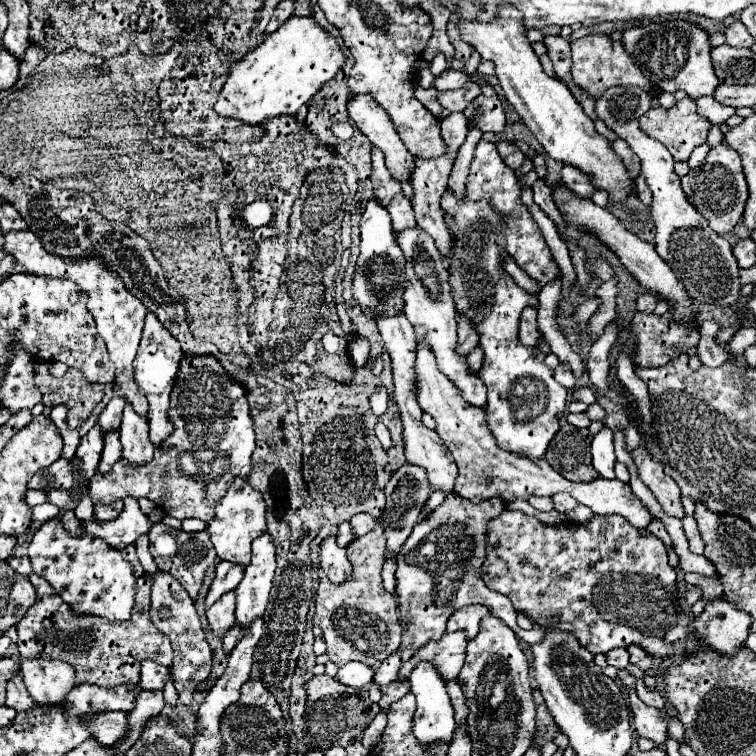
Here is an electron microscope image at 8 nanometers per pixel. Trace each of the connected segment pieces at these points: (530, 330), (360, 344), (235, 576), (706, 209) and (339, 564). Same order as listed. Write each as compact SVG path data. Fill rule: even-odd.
M532 306L524 308L524 312L520 316L518 338L524 346L536 346L538 340L542 338L542 334L538 332L538 326L536 326L536 308L532 308Z
M354 338L350 342L350 358L356 366L366 366L366 358L368 358L368 352L370 352L370 346L366 340L358 340Z
M220 562L216 566L216 578L210 586L210 592L206 596L206 608L210 608L224 592L234 590L240 580L242 580L244 568L240 568L240 564L228 564L228 562Z
M726 144L712 148L706 160L698 168L682 176L682 188L684 188L688 202L708 220L710 228L716 234L732 232L732 228L742 218L744 204L748 200L748 188L746 188L746 180L742 174L742 162L740 162L738 152L734 152Z
M326 538L322 542L320 566L332 584L344 584L352 578L352 564L346 556L346 550L340 548L334 538Z

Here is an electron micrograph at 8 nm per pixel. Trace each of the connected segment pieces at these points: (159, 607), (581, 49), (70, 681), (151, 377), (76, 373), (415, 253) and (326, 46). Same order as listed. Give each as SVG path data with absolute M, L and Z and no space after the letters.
M158 570L152 574L152 602L150 602L150 620L152 624L170 638L174 648L174 660L170 666L170 676L176 686L176 692L180 696L180 702L190 706L192 694L198 682L206 680L212 670L212 650L204 638L200 618L196 614L194 602L190 600L188 592L180 586L178 580L168 576L168 572Z
M594 34L594 36L584 36L576 42L572 42L572 76L574 76L574 82L586 90L588 96L592 96L594 100L600 98L600 94L604 94L604 90L612 88L612 86L640 86L646 94L652 96L652 104L654 106L660 106L658 102L658 96L660 96L660 90L640 72L640 68L632 62L632 58L624 52L622 44L620 42L612 42L606 34Z
M36 654L20 660L24 686L40 707L54 706L64 702L70 690L76 686L76 670L62 660Z
M146 312L142 340L140 340L138 356L134 360L134 378L136 378L140 392L146 396L148 406L150 406L148 408L148 424L150 424L150 440L154 442L154 446L172 434L172 422L168 420L166 412L168 412L168 402L170 402L170 390L174 386L178 364L180 364L182 356L184 356L182 348L174 340L174 336L160 324L160 320L156 320L156 316L152 316L152 312Z
M38 360L34 362L34 380L44 404L68 406L68 424L72 428L78 428L104 396L104 386L84 380L78 368L68 368L62 378L54 378L48 372L48 362Z
M420 228L416 230L404 230L396 236L398 246L404 252L406 258L406 290L404 290L404 314L408 316L410 324L414 326L416 340L424 342L430 346L432 354L436 356L440 372L444 372L452 382L458 384L464 400L472 406L482 406L486 404L486 388L484 382L478 378L476 372L468 368L468 358L456 352L458 344L458 334L456 334L456 302L452 300L452 286L448 284L448 270L446 264L440 258L440 252L434 246L434 240Z
M292 16L276 32L268 34L260 46L232 66L214 110L246 124L258 124L278 114L298 114L300 106L304 106L322 84L334 78L342 66L344 52L336 38L318 26L312 16Z

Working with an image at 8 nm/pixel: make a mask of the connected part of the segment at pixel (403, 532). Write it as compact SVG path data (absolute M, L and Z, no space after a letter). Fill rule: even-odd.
M414 464L400 466L390 482L386 484L386 508L380 518L380 524L384 524L384 538L386 538L386 554L388 560L396 562L396 552L400 552L404 540L412 534L412 528L430 496L432 488L428 488L428 476L424 476L424 468L416 468Z

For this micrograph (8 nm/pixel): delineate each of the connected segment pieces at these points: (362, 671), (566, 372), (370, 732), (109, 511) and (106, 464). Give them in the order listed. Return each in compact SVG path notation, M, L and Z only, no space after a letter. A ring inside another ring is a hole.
M360 662L344 664L336 674L336 678L342 684L352 686L352 688L366 688L372 682L372 676L374 676L374 670L368 668L366 664L360 664Z
M560 364L560 366L554 370L554 380L556 380L558 384L562 384L564 388L568 388L568 390L572 390L572 388L574 388L574 384L576 384L574 374L572 374L572 372L570 372L570 368L568 368L568 366L564 366L564 364Z
M380 710L376 714L376 718L372 720L372 724L364 730L364 740L362 740L364 748L370 750L372 746L376 746L380 742L380 736L382 736L384 728L386 728L386 710Z
M114 500L110 504L94 504L94 516L98 520L116 520L122 514L124 502L122 500Z
M108 432L104 436L104 450L102 450L102 460L100 460L100 472L108 472L116 460L122 456L122 444L120 444L120 434L118 432Z

